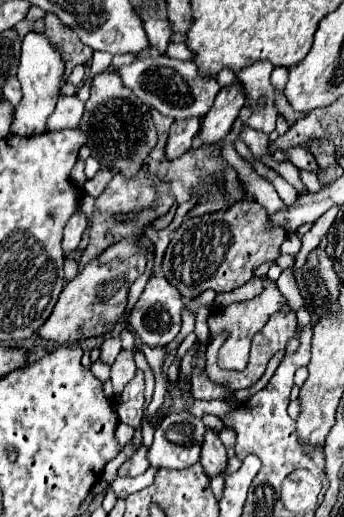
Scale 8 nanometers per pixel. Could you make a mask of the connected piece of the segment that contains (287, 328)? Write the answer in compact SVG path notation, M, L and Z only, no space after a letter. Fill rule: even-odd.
M285 310L275 312L275 314L269 318L269 322L253 336L251 352L249 352L249 364L247 364L247 368L245 368L243 372L227 372L227 370L219 370L219 368L217 368L215 352L221 348L223 340L227 338L225 332L223 332L223 334L217 334L217 338L213 338L213 340L209 342L209 346L207 346L207 366L205 366L205 372L207 372L209 380L211 380L211 382L219 382L219 384L223 384L225 388L229 388L229 390L233 390L233 392L235 392L235 390L241 390L241 388L253 386L253 384L263 376L269 358L271 358L277 350L283 350L285 344L287 344L287 340L295 336L295 324L297 324L297 316L295 316L293 310L287 310L287 312L285 312Z

